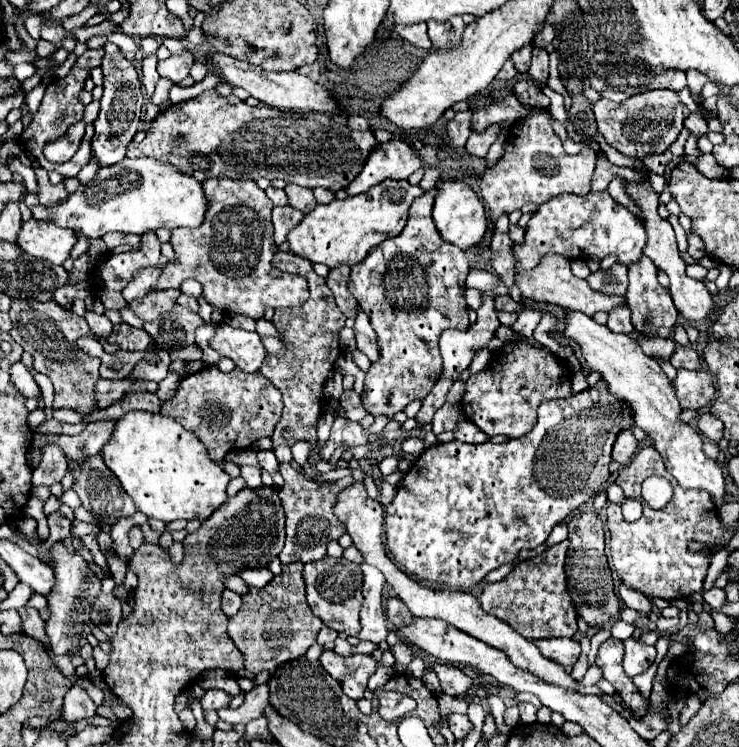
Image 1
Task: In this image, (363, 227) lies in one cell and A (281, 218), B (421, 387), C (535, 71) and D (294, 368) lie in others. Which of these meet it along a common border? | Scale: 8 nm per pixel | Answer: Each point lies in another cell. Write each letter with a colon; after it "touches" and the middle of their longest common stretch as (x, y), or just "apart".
A: touches (294, 228)
B: touches (394, 236)
C: apart
D: touches (301, 256)

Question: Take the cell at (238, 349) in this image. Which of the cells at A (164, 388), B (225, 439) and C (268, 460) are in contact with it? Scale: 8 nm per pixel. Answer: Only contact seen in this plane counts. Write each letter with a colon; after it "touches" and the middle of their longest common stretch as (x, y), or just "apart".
A: apart
B: touches (246, 371)
C: apart

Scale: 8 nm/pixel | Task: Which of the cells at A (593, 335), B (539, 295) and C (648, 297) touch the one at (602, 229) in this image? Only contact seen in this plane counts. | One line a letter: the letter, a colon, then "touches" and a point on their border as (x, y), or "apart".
A: apart
B: touches (542, 259)
C: touches (636, 260)

